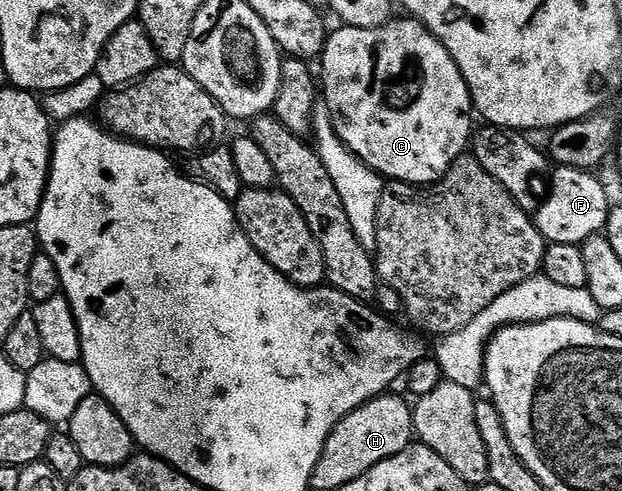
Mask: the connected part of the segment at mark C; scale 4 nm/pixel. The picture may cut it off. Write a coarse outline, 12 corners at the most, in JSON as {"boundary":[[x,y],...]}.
{"boundary":[[420,22],[319,55],[344,149],[382,179],[440,183],[473,97]]}

